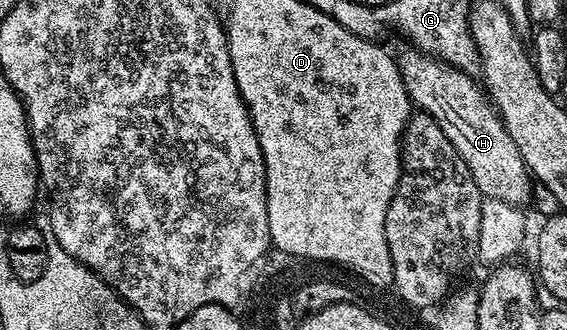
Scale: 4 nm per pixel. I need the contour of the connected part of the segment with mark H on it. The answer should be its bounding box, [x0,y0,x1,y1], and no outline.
[396,46,532,206]

